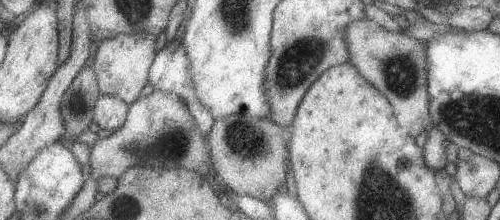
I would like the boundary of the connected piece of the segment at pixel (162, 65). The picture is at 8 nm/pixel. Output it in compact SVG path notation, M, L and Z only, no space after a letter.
M173 39L157 51L149 71L148 82L154 86L155 91L179 95L195 115L200 131L208 136L215 118L198 100L194 82L190 77L190 65L184 42Z

